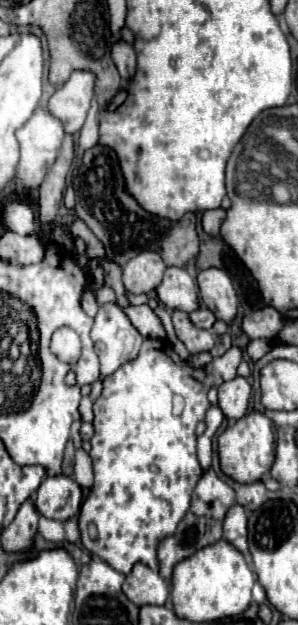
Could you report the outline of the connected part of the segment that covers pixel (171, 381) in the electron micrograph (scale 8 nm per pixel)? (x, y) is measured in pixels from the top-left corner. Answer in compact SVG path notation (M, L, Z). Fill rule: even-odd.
M144 340L140 354L132 364L124 364L112 376L102 380L104 390L94 402L94 436L90 440L92 466L94 466L94 486L84 498L80 508L80 534L82 544L92 554L100 556L118 572L128 574L136 562L158 570L156 548L164 536L170 536L178 522L184 518L190 496L196 482L202 476L202 466L196 456L196 426L204 420L210 408L208 390L220 386L226 380L236 378L236 368L242 362L242 350L230 348L224 356L214 358L204 368L194 368L180 360L166 340ZM90 524L94 524L94 534L90 536Z

